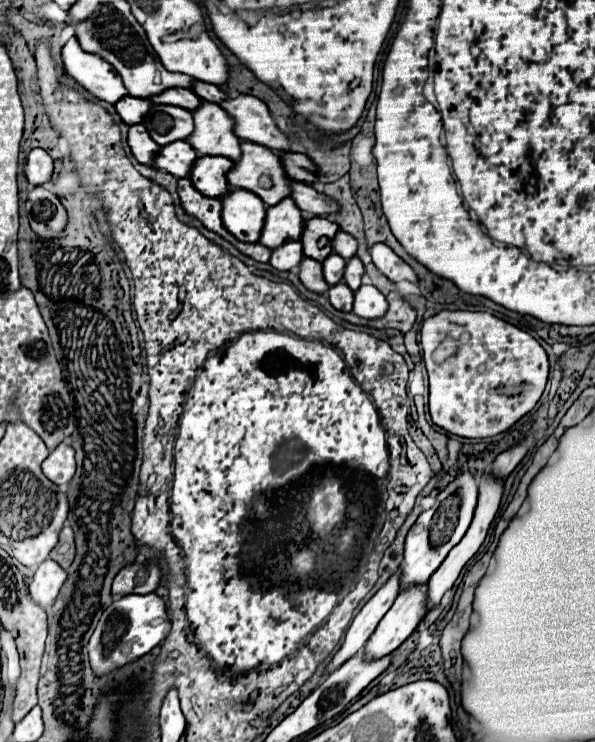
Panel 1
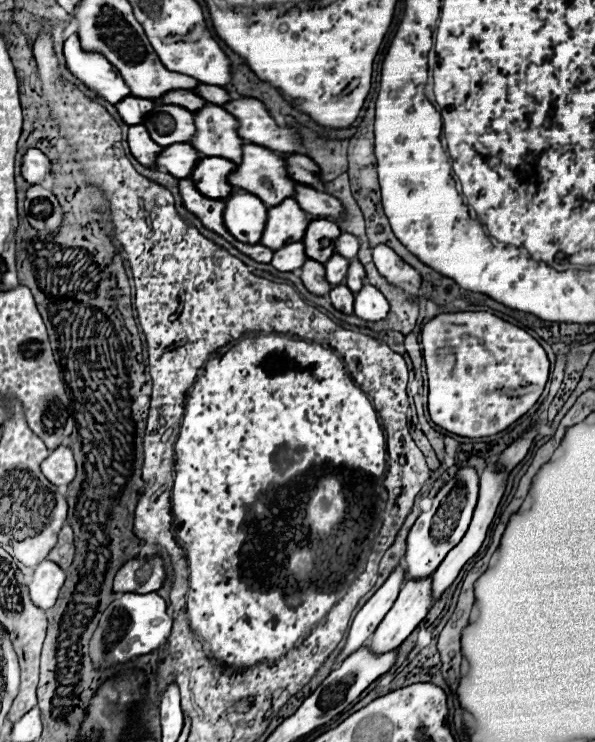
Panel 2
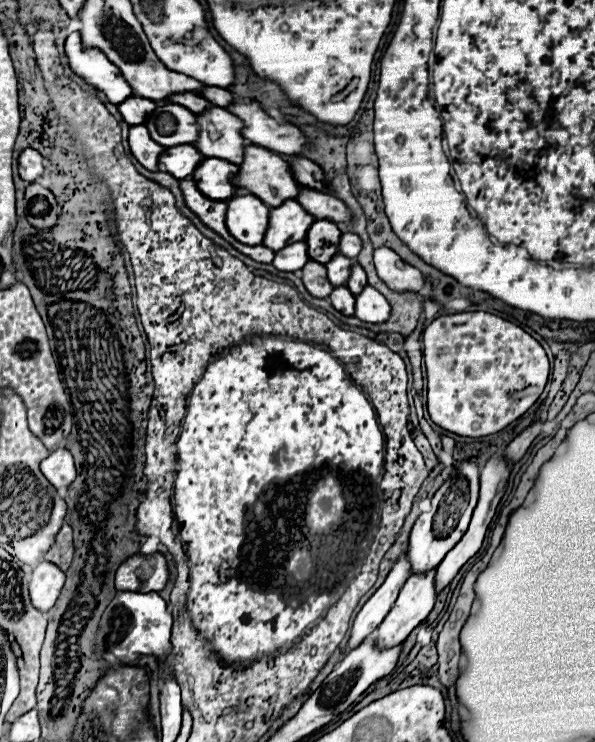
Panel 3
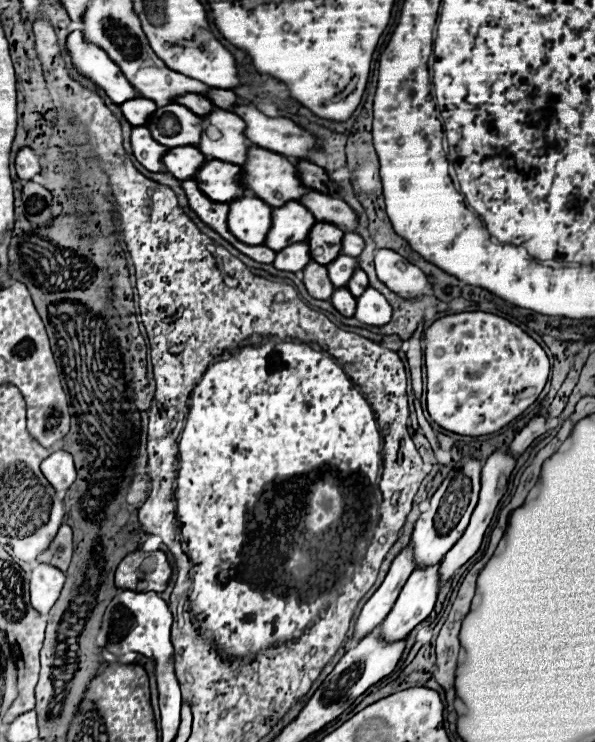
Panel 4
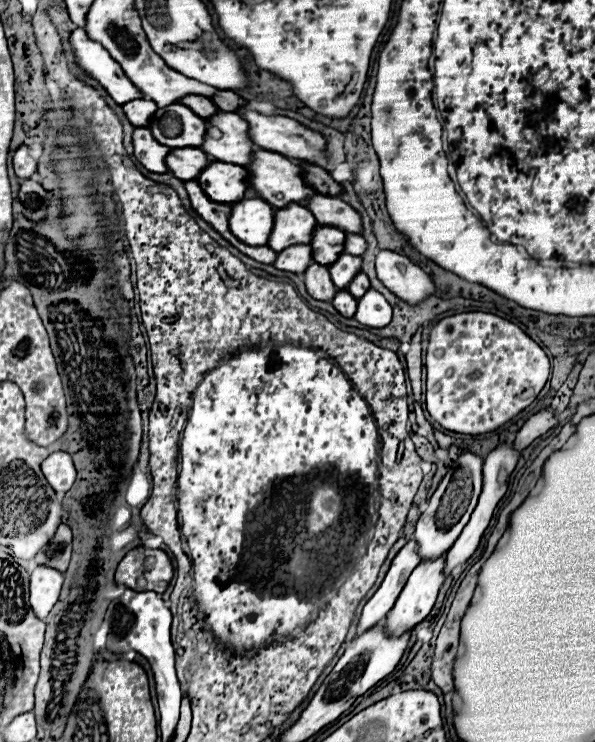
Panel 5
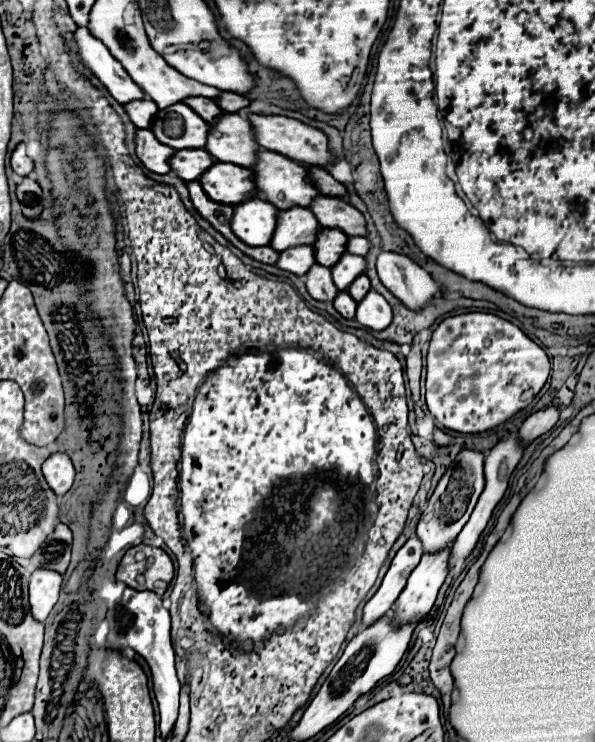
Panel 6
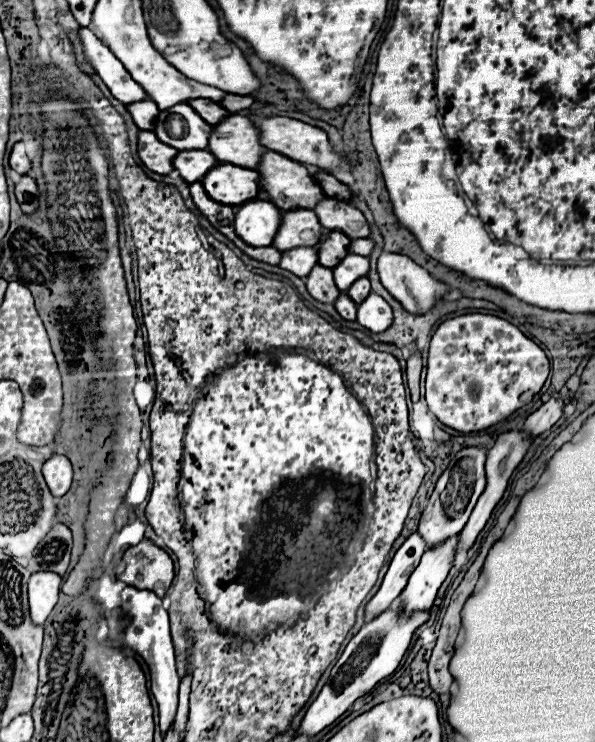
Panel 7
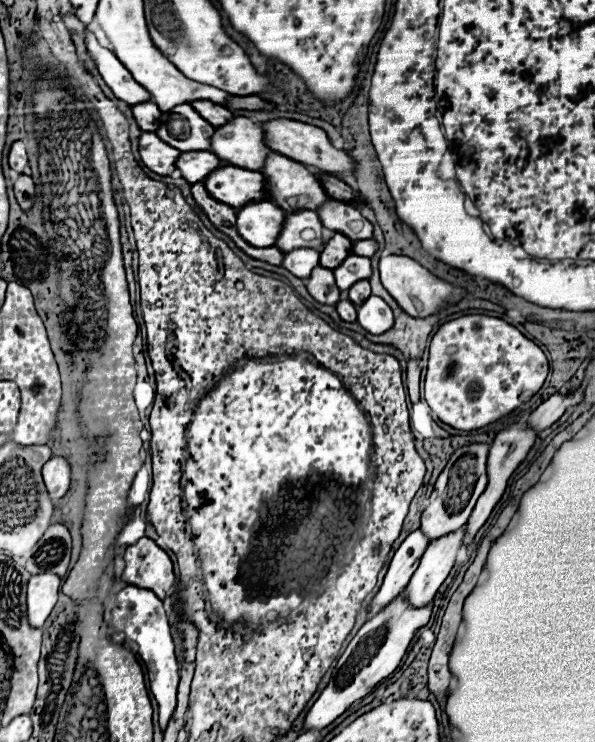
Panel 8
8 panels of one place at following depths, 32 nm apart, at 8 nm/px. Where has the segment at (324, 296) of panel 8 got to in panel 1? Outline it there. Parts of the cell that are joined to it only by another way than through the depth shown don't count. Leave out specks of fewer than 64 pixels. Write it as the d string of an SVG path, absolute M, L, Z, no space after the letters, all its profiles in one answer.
M304 258L300 262L300 280L302 284L312 290L312 292L324 292L328 288L324 276L322 276L322 264L312 260L312 258Z

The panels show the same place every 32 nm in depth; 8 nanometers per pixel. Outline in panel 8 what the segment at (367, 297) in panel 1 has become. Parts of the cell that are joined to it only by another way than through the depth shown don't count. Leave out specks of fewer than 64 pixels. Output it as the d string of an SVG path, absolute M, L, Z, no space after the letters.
M370 296L360 308L358 308L358 322L364 330L370 334L380 334L392 328L394 316L390 306L380 296Z

